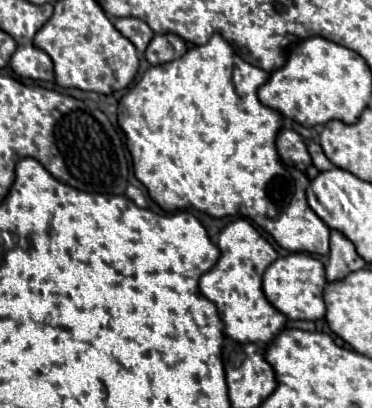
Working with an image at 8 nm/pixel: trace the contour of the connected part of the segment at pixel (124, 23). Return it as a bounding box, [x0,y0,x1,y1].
[114,17,154,53]

